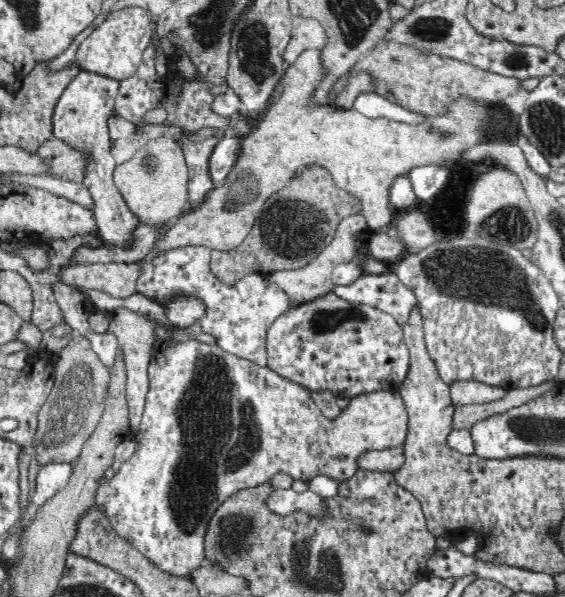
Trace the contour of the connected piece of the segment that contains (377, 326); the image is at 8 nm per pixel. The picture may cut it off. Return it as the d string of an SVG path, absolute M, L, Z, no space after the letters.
M329 293L314 298L309 302L293 306L284 315L275 319L275 322L269 326L267 336L265 338L265 352L267 356L267 365L273 372L279 374L283 378L293 381L308 388L309 390L328 390L333 393L336 398L357 398L359 394L365 394L373 390L392 390L398 392L398 387L405 380L406 371L409 370L409 349L404 341L403 327L390 314L383 312L375 307L359 304L358 302L349 302L335 293Z

